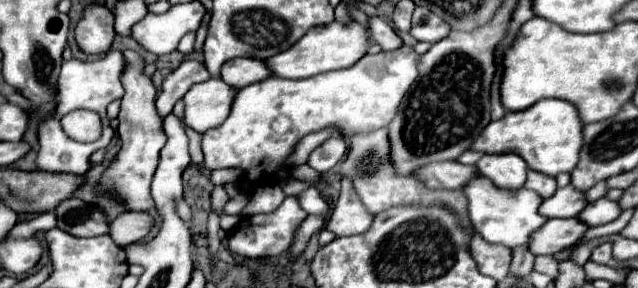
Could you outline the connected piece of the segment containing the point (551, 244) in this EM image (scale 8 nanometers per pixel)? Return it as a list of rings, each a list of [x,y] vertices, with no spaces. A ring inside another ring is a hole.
[[[553,218],[543,228],[539,228],[529,242],[529,250],[537,254],[557,254],[563,248],[581,240],[581,236],[589,230],[585,222],[579,218]]]

